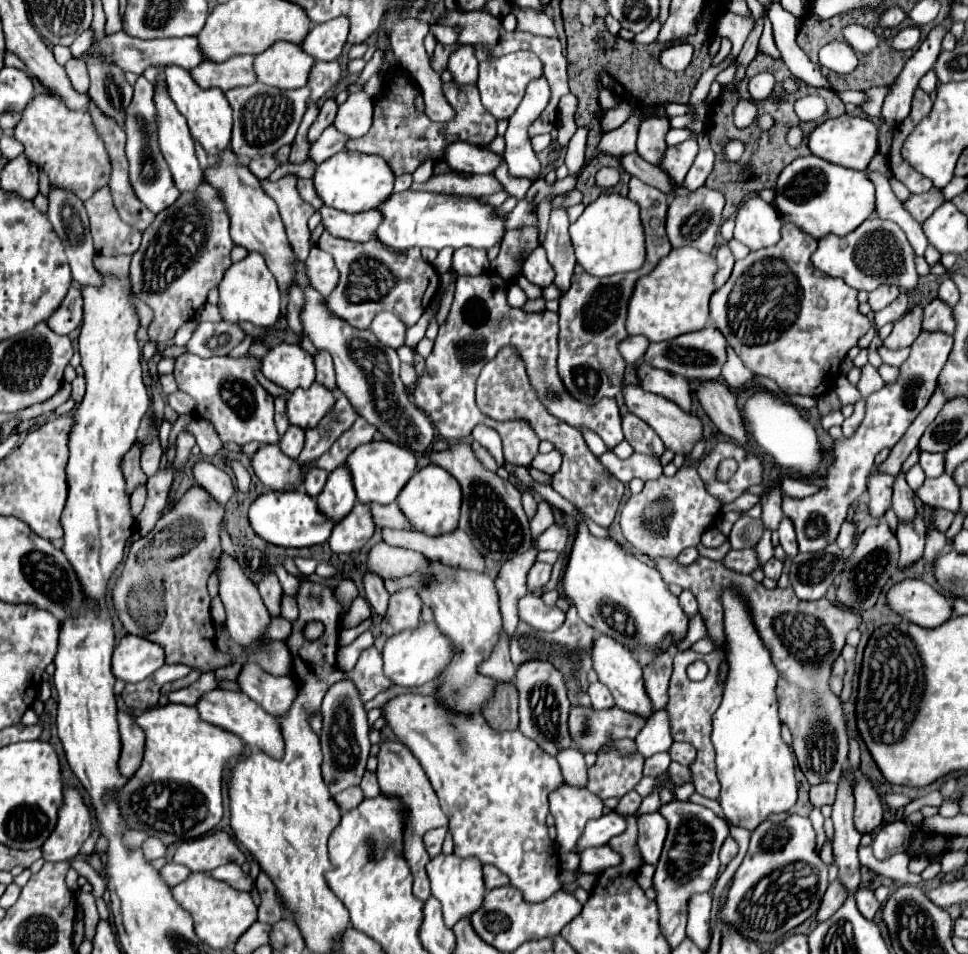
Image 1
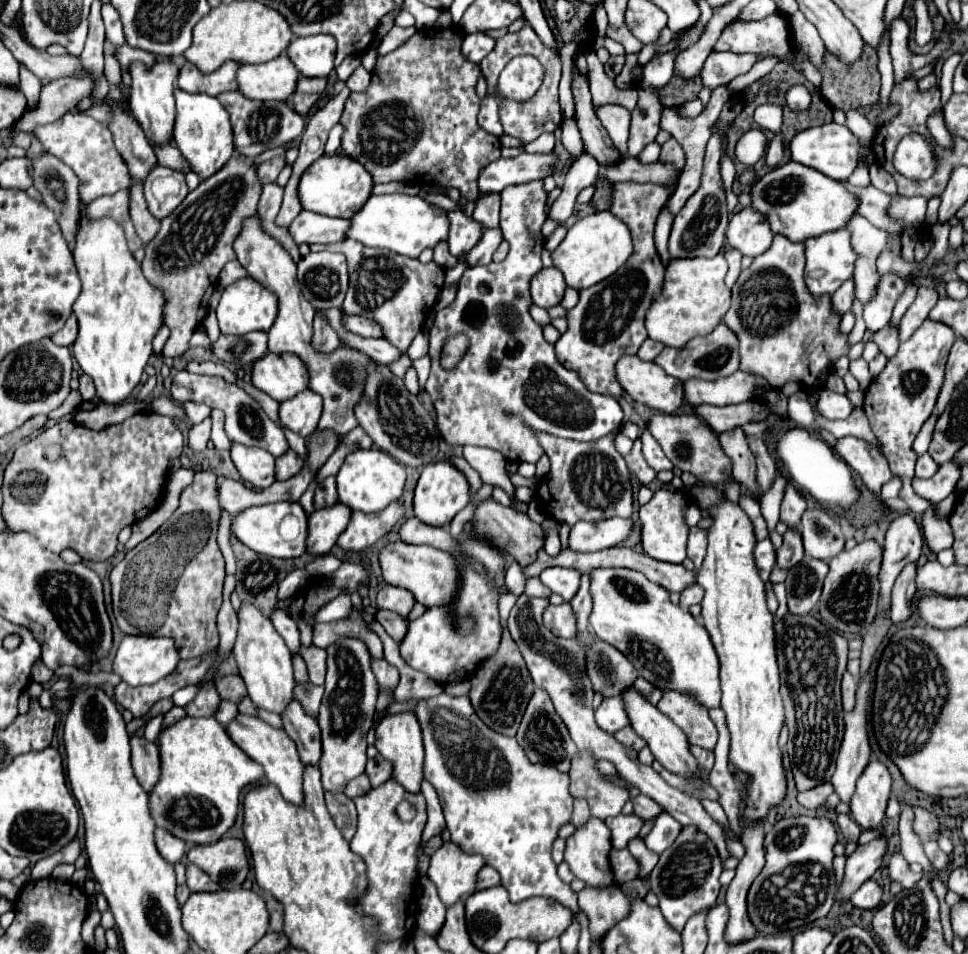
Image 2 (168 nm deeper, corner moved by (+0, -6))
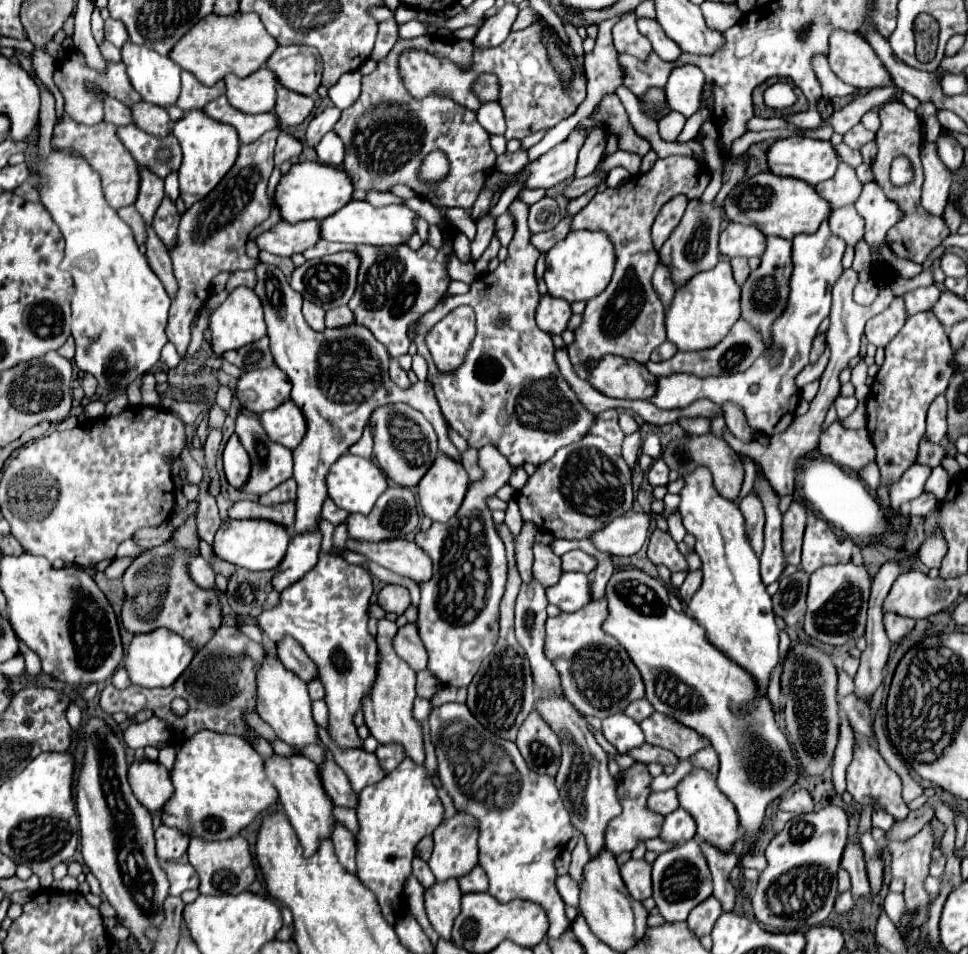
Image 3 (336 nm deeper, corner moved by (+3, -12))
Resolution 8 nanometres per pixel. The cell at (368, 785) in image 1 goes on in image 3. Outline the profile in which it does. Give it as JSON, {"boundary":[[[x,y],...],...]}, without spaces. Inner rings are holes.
{"boundary":[[[379,744],[375,754],[379,756],[383,770],[391,772],[405,758],[405,748],[401,744]]]}

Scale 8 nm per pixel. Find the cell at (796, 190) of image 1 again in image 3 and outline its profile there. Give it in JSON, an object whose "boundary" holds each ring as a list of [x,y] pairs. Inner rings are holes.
{"boundary":[[[761,172],[755,176],[743,178],[725,198],[723,210],[731,222],[753,224],[765,236],[773,234],[785,240],[793,240],[797,234],[811,234],[819,228],[823,220],[829,218],[829,204],[817,196],[815,188],[803,180],[773,176],[771,172]]]}

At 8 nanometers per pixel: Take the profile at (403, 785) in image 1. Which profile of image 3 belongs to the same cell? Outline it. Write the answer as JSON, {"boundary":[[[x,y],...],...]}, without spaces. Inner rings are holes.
{"boundary":[[[380,619],[377,626],[377,646],[379,646],[379,670],[377,678],[371,686],[371,692],[363,698],[363,714],[365,724],[371,734],[379,740],[379,744],[393,744],[399,742],[405,746],[407,758],[423,764],[425,750],[423,750],[423,736],[421,736],[421,722],[413,718],[413,700],[415,700],[415,670],[403,662],[393,650],[393,638],[397,634],[397,624],[393,620]]]}

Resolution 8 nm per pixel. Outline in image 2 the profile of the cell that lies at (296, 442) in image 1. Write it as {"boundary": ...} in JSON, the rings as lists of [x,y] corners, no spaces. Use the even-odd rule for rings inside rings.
{"boundary":[[[288,450],[286,454],[282,454],[278,460],[276,460],[276,468],[278,468],[278,480],[286,480],[290,476],[294,476],[300,468],[302,468],[304,460],[294,452],[294,450]]]}

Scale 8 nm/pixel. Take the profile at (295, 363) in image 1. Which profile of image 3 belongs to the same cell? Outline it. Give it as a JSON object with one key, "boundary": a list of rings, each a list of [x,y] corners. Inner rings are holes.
{"boundary":[[[275,366],[243,372],[237,380],[235,390],[241,406],[251,414],[275,410],[289,400],[289,392],[291,384],[287,376],[283,376],[283,372],[279,372],[279,368]]]}

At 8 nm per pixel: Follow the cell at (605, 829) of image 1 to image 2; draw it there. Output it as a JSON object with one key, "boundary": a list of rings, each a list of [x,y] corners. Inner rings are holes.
{"boundary":[[[618,814],[614,818],[606,818],[606,826],[612,832],[612,848],[626,848],[628,840],[632,840],[640,832],[642,820]]]}

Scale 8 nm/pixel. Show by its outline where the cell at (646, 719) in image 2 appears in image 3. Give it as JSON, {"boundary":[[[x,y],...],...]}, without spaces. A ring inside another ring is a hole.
{"boundary":[[[693,770],[675,788],[679,792],[681,806],[687,812],[691,812],[691,816],[697,822],[697,836],[721,852],[727,852],[727,854],[733,852],[735,842],[741,838],[739,818],[737,818],[733,804],[727,800],[727,796],[723,796],[723,792],[719,792],[719,788],[717,788],[715,780],[709,776],[709,772]]]}

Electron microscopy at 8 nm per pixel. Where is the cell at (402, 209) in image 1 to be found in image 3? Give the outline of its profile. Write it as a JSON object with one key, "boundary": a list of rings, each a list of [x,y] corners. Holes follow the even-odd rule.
{"boundary":[[[351,200],[335,214],[321,220],[321,238],[329,242],[347,242],[347,244],[373,244],[373,246],[399,246],[409,240],[415,232],[413,228],[415,212],[403,204],[391,204],[385,208],[373,208],[365,200]]]}

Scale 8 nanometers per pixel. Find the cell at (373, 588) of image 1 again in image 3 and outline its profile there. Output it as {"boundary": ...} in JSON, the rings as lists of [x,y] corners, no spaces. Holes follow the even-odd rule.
{"boundary":[[[407,624],[399,628],[395,636],[395,652],[415,670],[421,672],[427,668],[427,650],[419,638],[417,624]]]}

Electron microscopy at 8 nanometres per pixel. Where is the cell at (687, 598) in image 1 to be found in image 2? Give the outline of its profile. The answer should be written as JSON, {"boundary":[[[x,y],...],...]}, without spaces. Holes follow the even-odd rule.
{"boundary":[[[694,584],[694,586],[686,588],[686,590],[680,594],[680,606],[690,608],[692,604],[700,604],[700,602],[702,602],[702,596],[704,596],[704,590],[702,590],[698,584]]]}

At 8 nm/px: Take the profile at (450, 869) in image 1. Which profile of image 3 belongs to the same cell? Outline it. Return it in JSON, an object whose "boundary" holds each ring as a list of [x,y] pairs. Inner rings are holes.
{"boundary":[[[455,812],[453,818],[443,820],[435,830],[433,830],[433,842],[435,850],[429,860],[429,866],[435,874],[437,880],[449,880],[449,878],[459,878],[465,872],[471,872],[473,866],[477,866],[477,836],[479,836],[479,826],[477,820],[465,812]]]}

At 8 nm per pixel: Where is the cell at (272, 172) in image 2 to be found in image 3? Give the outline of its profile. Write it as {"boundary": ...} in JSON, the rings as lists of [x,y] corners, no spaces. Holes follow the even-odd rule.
{"boundary":[[[283,132],[277,138],[277,148],[275,148],[275,166],[281,166],[285,160],[291,160],[303,152],[301,140],[297,140],[293,134]]]}

